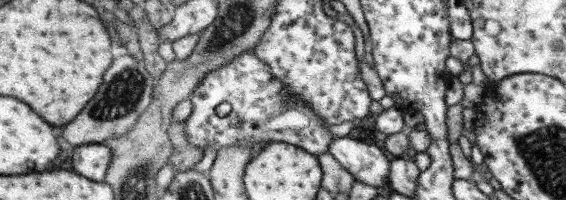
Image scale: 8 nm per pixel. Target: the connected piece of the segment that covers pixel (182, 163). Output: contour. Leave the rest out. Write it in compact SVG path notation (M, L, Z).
M185 120L174 122L168 132L171 144L174 146L168 165L176 170L175 174L191 170L195 164L203 160L203 149L189 140L184 124L186 124Z

